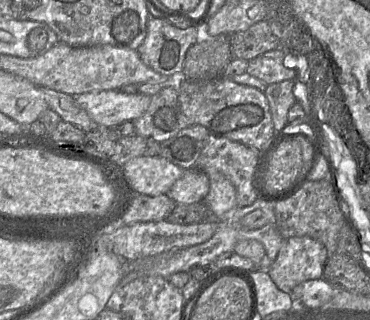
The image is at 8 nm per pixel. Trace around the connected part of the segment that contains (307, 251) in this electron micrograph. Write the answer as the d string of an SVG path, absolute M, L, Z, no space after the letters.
M309 236L283 238L268 274L281 291L292 294L300 283L322 278L327 260L328 251L320 241Z

